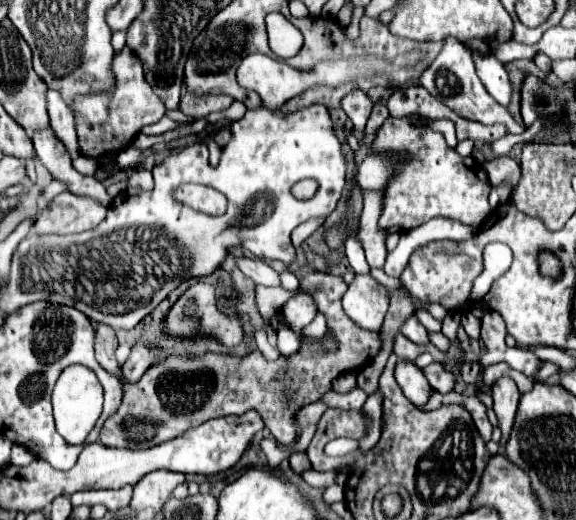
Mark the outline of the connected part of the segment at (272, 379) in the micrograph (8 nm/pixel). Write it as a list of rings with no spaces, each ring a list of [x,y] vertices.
[[[308,273],[300,281],[300,285],[312,291],[316,307],[322,309],[328,321],[330,335],[336,341],[334,351],[326,349],[320,341],[308,341],[294,355],[280,355],[276,361],[268,361],[258,349],[244,357],[222,353],[176,355],[152,365],[140,381],[132,383],[124,381],[124,375],[116,361],[118,340],[114,329],[108,325],[98,325],[94,345],[96,361],[108,373],[116,375],[122,385],[122,405],[104,423],[100,431],[100,441],[108,447],[146,449],[170,441],[208,419],[242,415],[254,409],[262,415],[266,427],[274,433],[278,443],[292,445],[298,437],[298,411],[328,393],[336,377],[354,369],[360,371],[366,361],[372,361],[382,349],[378,333],[360,329],[344,313],[342,295],[346,291],[346,283],[342,277],[328,273]]]

